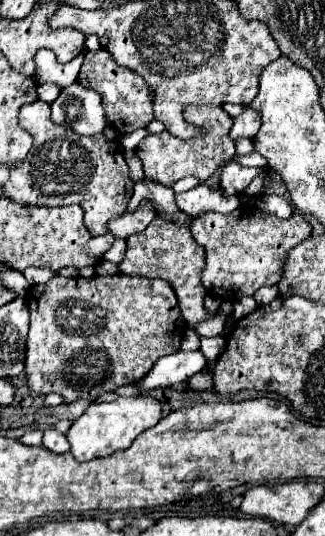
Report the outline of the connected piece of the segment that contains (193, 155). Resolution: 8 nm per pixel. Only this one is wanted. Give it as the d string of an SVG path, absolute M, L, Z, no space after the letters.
M184 106L184 120L190 124L198 124L204 128L204 136L196 140L178 140L166 130L160 134L148 134L136 148L138 158L144 164L144 174L152 182L162 182L162 186L172 186L176 180L194 176L200 182L208 180L220 166L228 164L234 154L234 142L230 142L230 126L232 126L232 116L224 112L222 106Z

